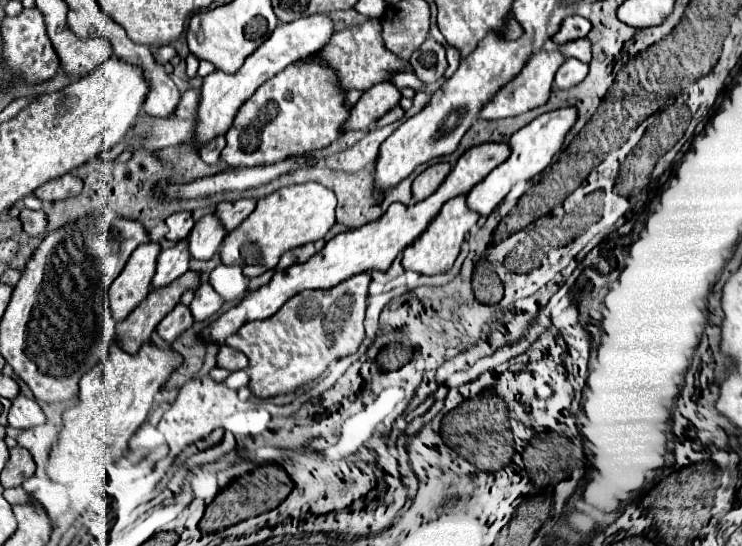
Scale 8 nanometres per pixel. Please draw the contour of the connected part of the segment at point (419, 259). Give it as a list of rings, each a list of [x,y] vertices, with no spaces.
[[[465,195],[447,201],[443,205],[443,209],[439,211],[439,215],[429,223],[429,227],[415,239],[415,243],[403,251],[403,267],[409,271],[415,271],[415,273],[421,273],[421,275],[447,273],[453,267],[453,263],[461,251],[465,235],[477,223],[477,219],[479,219],[479,215],[469,211],[469,207],[465,203]]]

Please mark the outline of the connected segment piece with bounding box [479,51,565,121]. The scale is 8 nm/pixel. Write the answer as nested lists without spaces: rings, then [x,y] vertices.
[[[539,51],[535,53],[525,67],[509,81],[505,83],[479,111],[479,119],[485,121],[493,121],[493,119],[503,119],[503,117],[515,117],[521,115],[533,107],[545,105],[551,93],[551,85],[553,85],[553,77],[557,73],[557,69],[561,67],[561,63],[565,61],[565,57],[559,51]]]

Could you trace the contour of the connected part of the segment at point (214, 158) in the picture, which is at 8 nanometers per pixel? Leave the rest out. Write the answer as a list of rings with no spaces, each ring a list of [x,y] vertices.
[[[221,135],[221,137],[213,139],[213,143],[207,143],[205,147],[201,147],[199,157],[201,157],[207,165],[215,165],[215,163],[219,161],[219,155],[221,155],[223,147],[225,147],[225,137]]]

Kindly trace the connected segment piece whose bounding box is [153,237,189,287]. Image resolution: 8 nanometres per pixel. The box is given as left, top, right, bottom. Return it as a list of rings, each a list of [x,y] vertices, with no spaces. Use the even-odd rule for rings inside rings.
[[[187,237],[177,241],[171,249],[165,249],[157,259],[157,273],[153,279],[153,287],[169,285],[173,279],[183,275],[189,269],[189,263],[185,263],[187,253]]]

